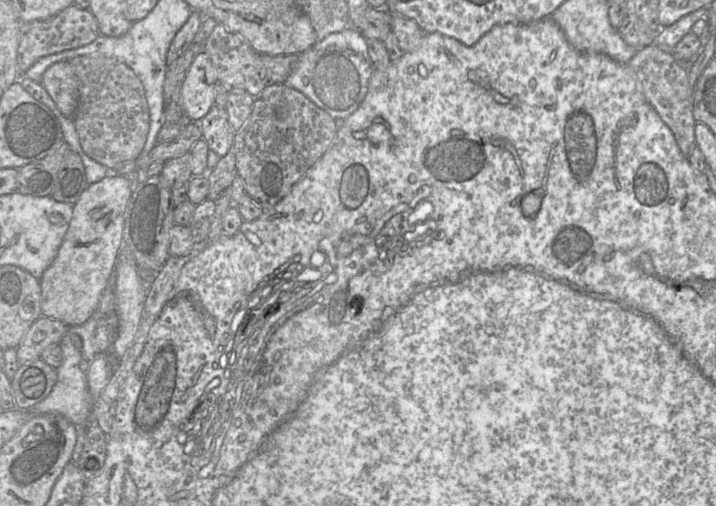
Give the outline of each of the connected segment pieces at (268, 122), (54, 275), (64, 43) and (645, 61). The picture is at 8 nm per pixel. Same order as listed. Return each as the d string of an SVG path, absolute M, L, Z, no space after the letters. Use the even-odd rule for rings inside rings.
M270 83L260 95L255 97L251 115L242 129L235 133L232 146L237 173L244 180L248 196L263 211L274 207L330 148L337 136L337 132L338 129L334 119L303 93L283 83ZM278 107L287 108L287 117L285 119L277 117Z
M110 171L101 181L88 185L73 205L73 216L58 254L39 280L41 316L76 326L95 312L123 245L124 214L134 185L133 177Z
M75 4L68 6L49 19L22 23L17 51L19 79L40 58L88 45L99 35L98 22L92 12Z
M654 44L637 50L627 65L640 83L646 101L670 128L683 156L688 157L696 146L694 134L696 121L693 117L694 87L688 82L686 69L670 53L662 51Z

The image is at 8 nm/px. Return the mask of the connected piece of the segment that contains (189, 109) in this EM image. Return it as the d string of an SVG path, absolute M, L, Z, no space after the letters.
M205 51L193 59L181 88L181 105L184 114L199 123L215 105L216 71Z

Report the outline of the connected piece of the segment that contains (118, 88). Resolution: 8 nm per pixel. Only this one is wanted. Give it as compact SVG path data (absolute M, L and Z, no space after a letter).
M79 56L65 62L73 66L79 80L79 101L73 121L84 153L109 170L123 162L136 160L143 150L150 127L149 107L140 79L131 68L115 58Z

